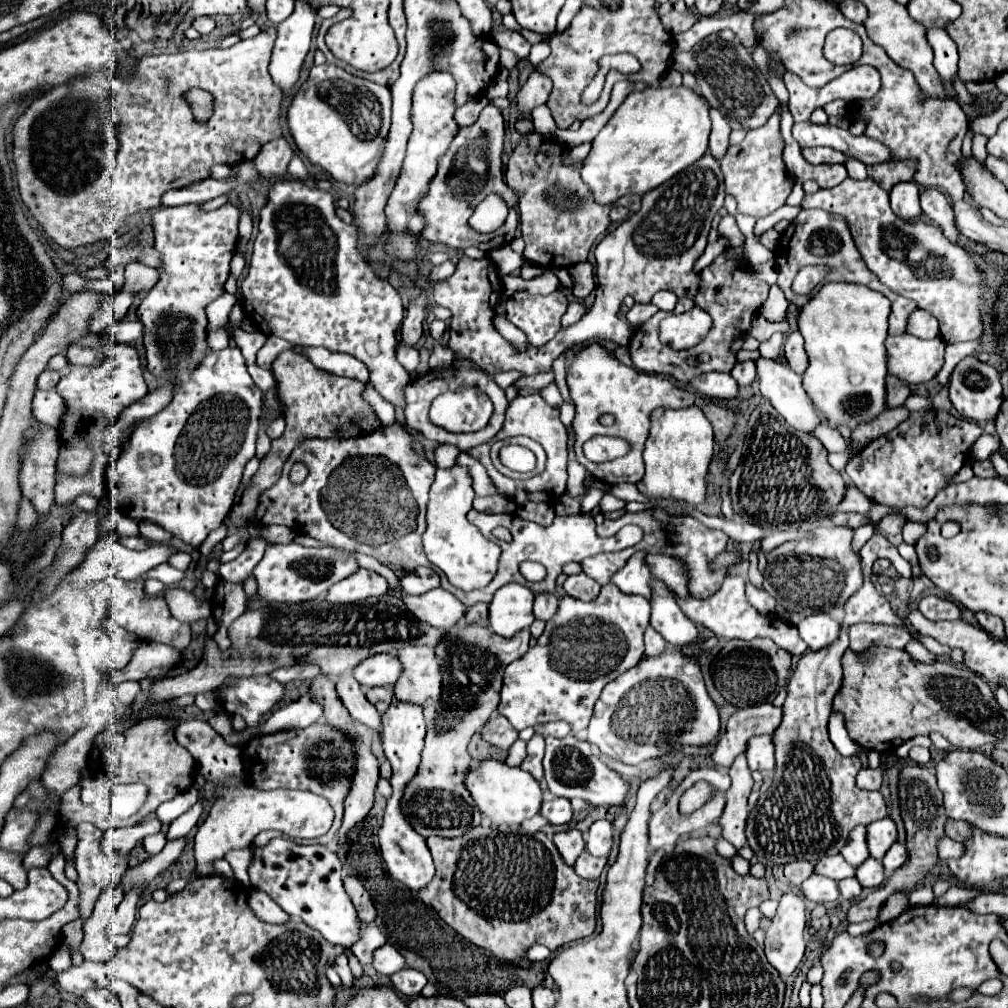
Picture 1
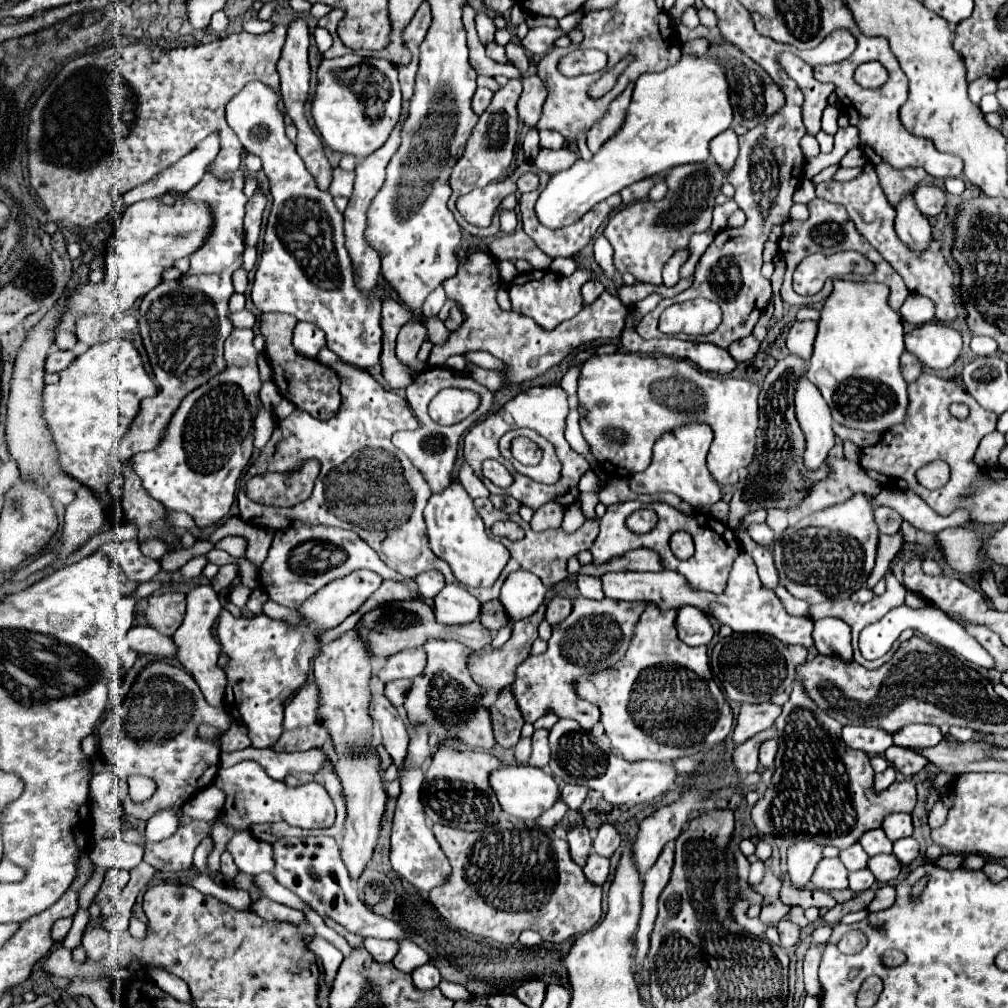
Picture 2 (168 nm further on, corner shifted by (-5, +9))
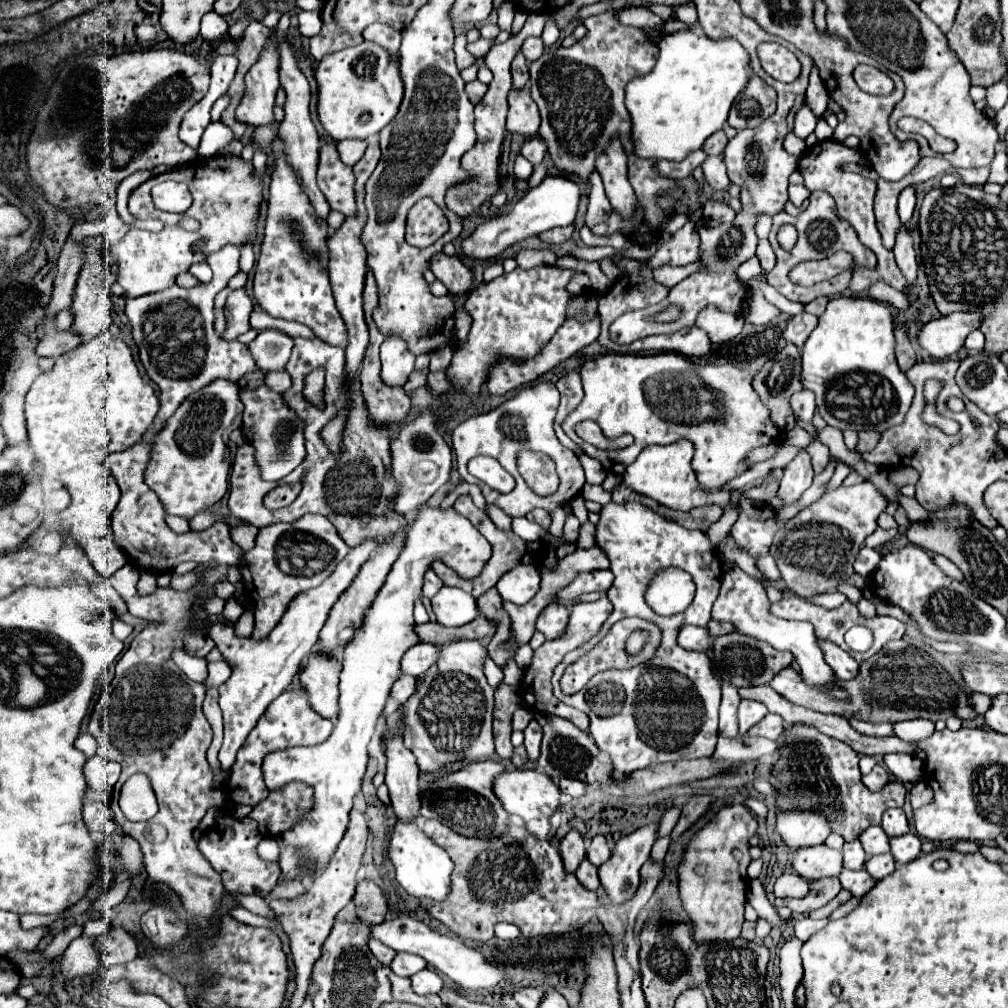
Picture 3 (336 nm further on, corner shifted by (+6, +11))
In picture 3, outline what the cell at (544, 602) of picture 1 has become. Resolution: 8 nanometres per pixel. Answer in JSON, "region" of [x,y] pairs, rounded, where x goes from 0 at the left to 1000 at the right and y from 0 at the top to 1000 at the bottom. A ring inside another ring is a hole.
{"region":[[[546,599],[534,611],[532,625],[536,625],[542,631],[542,635],[552,635],[562,627],[563,613],[565,613],[565,605],[562,601]]]}

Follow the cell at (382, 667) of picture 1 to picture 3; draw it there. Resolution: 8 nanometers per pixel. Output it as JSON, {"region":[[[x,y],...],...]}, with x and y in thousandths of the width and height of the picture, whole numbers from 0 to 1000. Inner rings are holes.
{"region":[[[417,637],[417,639],[409,641],[409,645],[405,645],[405,649],[401,649],[399,669],[417,671],[425,663],[429,663],[435,657],[435,653],[437,653],[437,641],[427,639],[427,637]]]}

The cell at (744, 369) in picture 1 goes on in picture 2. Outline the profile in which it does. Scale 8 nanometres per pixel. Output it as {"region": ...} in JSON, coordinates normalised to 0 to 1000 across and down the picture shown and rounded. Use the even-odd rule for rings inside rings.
{"region":[[[741,333],[741,335],[725,341],[725,345],[723,345],[723,351],[731,359],[745,359],[751,349],[753,349],[753,339],[747,333]]]}

